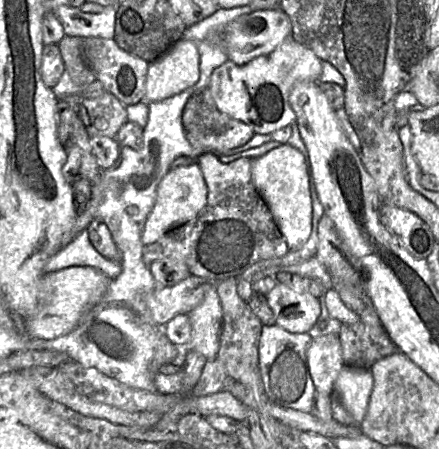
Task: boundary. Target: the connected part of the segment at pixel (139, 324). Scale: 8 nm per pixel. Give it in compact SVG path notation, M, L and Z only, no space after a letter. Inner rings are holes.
M202 41L197 42L197 46L200 55L200 76L196 84L172 97L147 104L149 117L143 128L142 148L133 150L127 146L120 146L120 159L110 169L103 170L100 181L92 185L92 195L87 208L77 214L71 230L61 242L61 248L67 246L81 231L88 229L94 219L101 219L107 225L122 256L122 272L111 281L108 300L103 298L83 316L71 332L65 335L53 339L30 338L32 350L65 352L83 367L95 368L107 377L131 388L152 393L156 392L154 374L165 364L171 363L182 367L186 347L180 351L163 332L163 327L155 326L151 320L146 304L147 296L158 286L143 261L145 245L142 243L141 235L147 217L154 207L157 187L172 168L172 162L179 156L201 156L202 151L194 148L185 136L182 113L194 93L209 86L213 71L228 60L225 51L218 45ZM153 326L161 329L164 336L155 333Z

